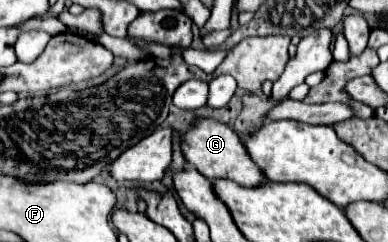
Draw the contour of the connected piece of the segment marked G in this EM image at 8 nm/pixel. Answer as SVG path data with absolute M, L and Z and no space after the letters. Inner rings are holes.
M196 117L192 123L192 129L186 131L184 135L180 135L180 149L184 159L194 165L206 179L232 179L238 185L244 187L256 187L262 185L264 181L268 181L256 167L256 163L250 159L250 155L246 153L238 133L228 127L222 121L216 119L204 119L204 117Z

